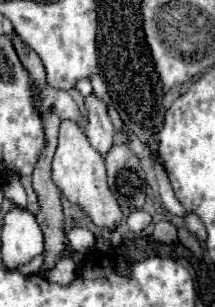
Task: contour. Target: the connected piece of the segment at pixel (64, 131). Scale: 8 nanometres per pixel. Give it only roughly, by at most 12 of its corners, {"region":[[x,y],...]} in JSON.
{"region":[[61,120],[53,180],[101,228],[121,210],[105,162],[73,120]]}

